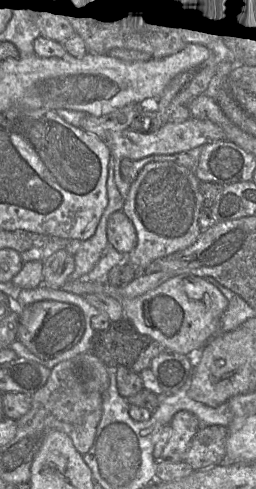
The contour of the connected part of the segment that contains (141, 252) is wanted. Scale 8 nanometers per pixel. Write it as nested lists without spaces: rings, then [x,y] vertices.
[[[172,161],[150,162],[143,167],[136,180],[130,184],[122,209],[133,222],[137,232],[137,245],[126,256],[131,264],[144,268],[152,261],[184,250],[198,240],[203,232],[199,220],[205,207],[200,185],[201,181],[196,175],[196,169],[190,169]]]

